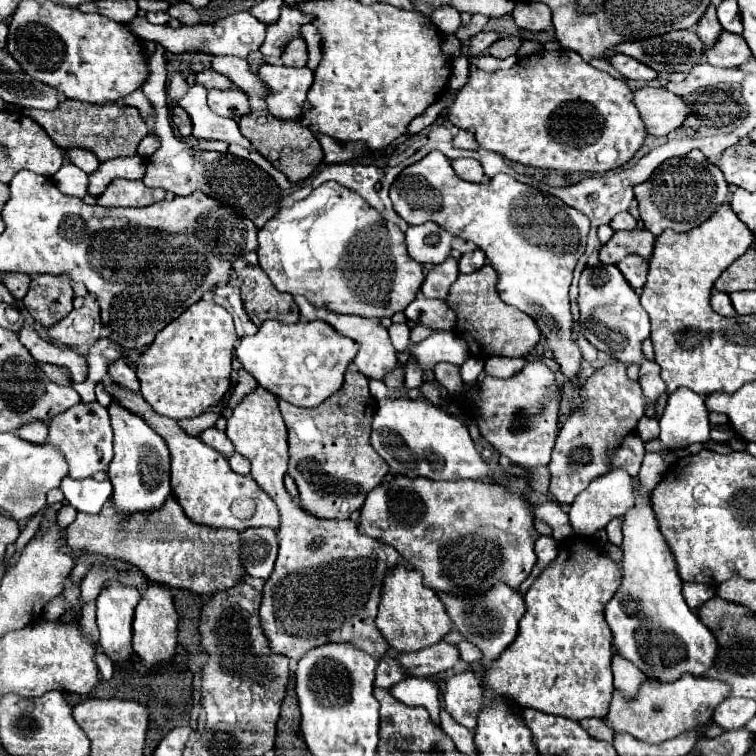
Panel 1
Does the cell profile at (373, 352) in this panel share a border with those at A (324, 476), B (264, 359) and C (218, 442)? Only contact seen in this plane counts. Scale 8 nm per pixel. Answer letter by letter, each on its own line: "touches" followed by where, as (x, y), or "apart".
A: touches (360, 372)
B: touches (345, 337)
C: apart

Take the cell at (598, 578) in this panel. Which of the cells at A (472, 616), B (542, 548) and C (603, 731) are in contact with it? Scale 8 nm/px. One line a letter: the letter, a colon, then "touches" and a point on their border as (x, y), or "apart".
A: touches (515, 636)
B: touches (553, 558)
C: touches (592, 717)

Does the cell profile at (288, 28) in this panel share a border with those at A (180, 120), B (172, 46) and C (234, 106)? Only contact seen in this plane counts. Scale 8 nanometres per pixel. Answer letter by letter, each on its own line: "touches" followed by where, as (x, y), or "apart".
A: apart
B: touches (264, 38)
C: apart

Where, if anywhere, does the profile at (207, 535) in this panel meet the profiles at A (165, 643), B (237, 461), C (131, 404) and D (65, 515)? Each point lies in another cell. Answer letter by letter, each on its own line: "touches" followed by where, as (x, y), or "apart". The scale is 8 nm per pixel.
A: touches (161, 584)
B: apart
C: touches (198, 523)
D: touches (71, 522)

